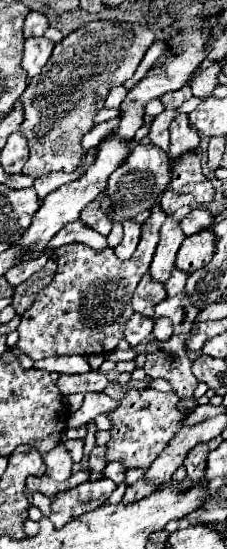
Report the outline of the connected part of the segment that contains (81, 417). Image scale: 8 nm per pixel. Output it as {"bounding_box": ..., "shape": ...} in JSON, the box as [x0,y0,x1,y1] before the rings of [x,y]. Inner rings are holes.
{"bounding_box":[68,393,120,429],"shape":[[[86,393],[82,407],[80,407],[76,413],[70,415],[68,427],[78,429],[78,427],[82,427],[82,425],[88,425],[90,421],[94,421],[96,415],[116,411],[118,405],[120,405],[118,401],[110,399],[110,397],[104,395],[104,393]]]}

